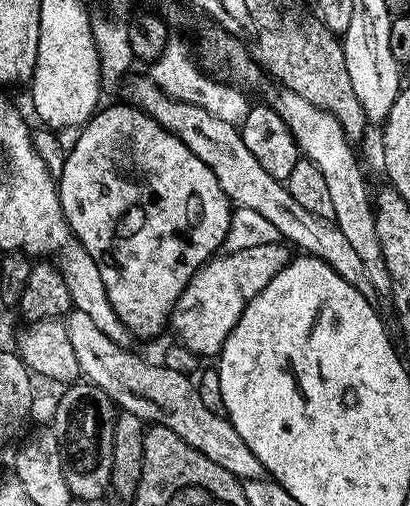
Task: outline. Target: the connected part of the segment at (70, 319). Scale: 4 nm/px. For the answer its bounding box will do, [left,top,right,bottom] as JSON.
[65,309,264,480]

